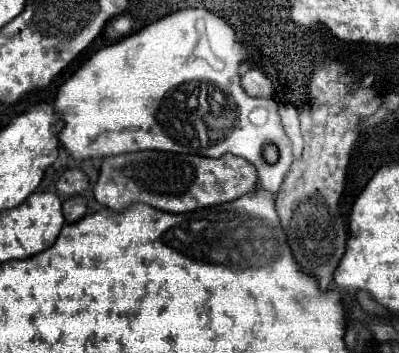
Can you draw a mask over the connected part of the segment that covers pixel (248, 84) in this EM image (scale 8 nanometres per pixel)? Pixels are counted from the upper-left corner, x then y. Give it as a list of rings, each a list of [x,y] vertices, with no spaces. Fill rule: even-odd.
[[[246,72],[242,76],[242,86],[250,96],[270,98],[274,92],[274,76],[268,76],[264,72]]]

